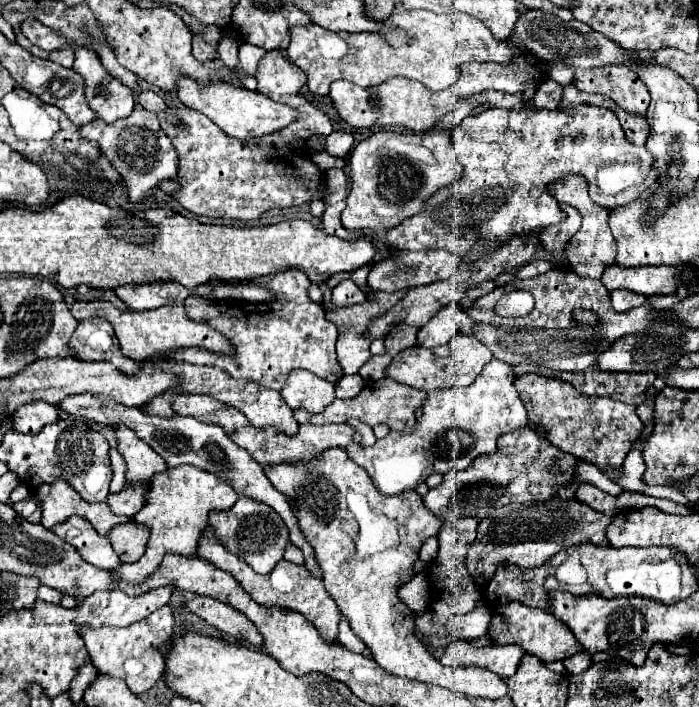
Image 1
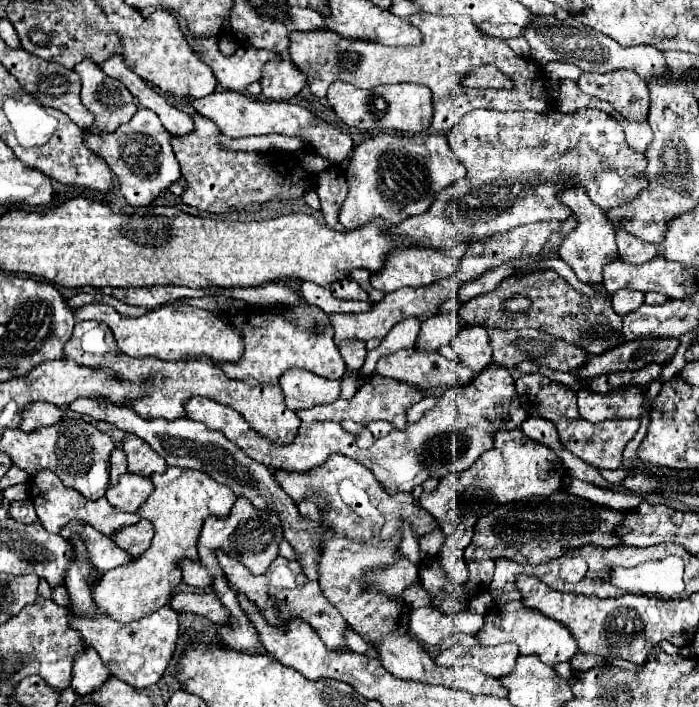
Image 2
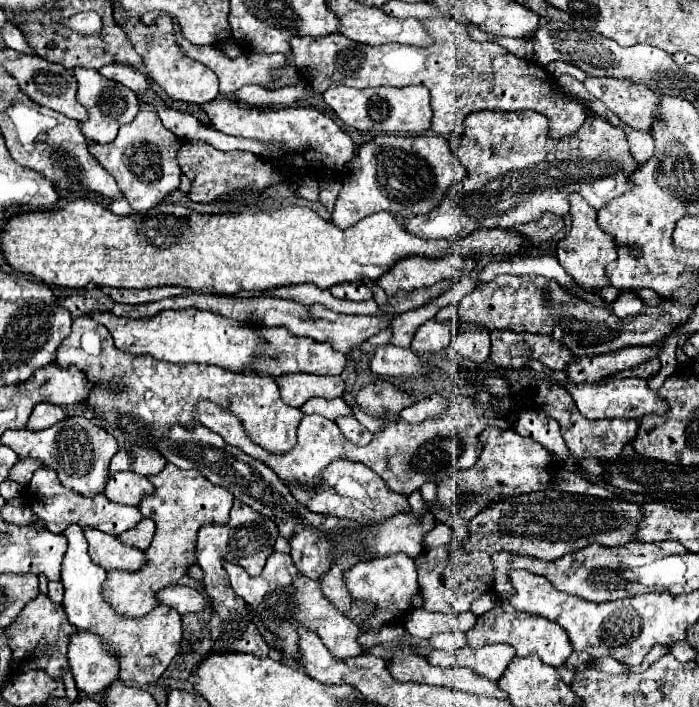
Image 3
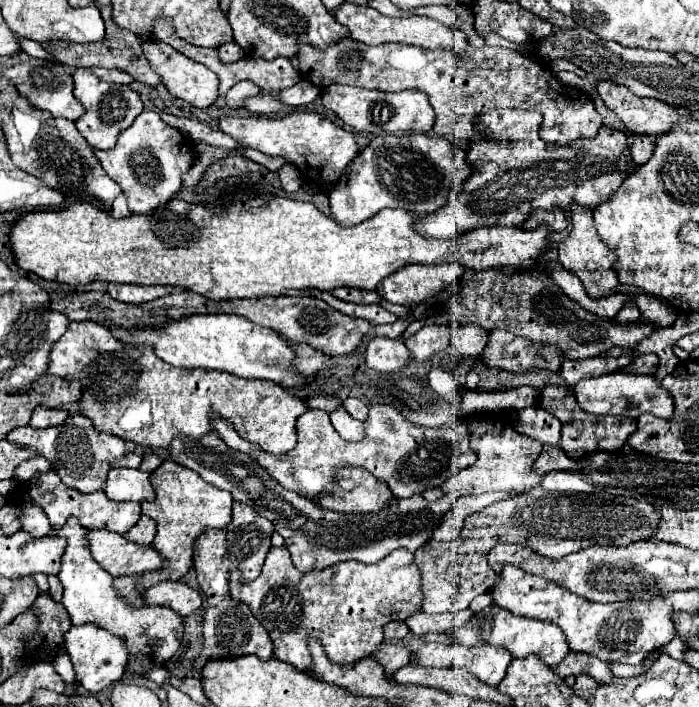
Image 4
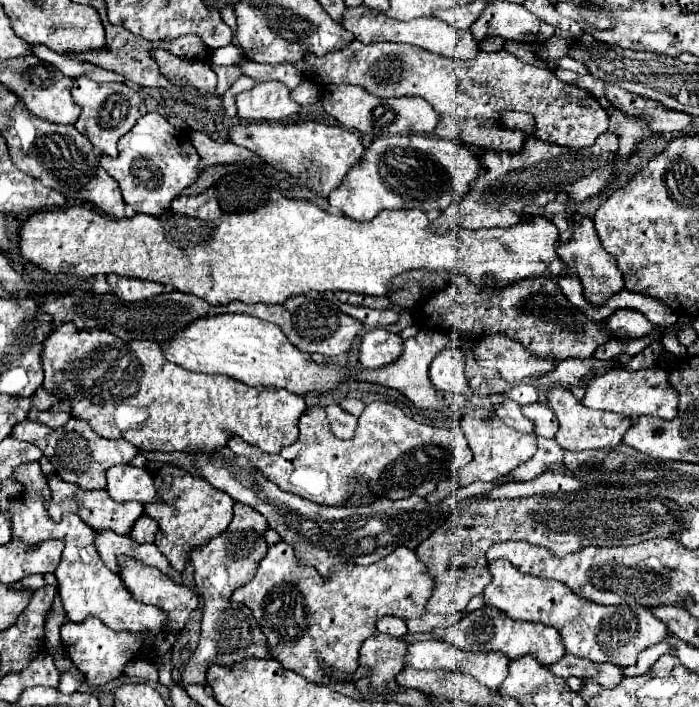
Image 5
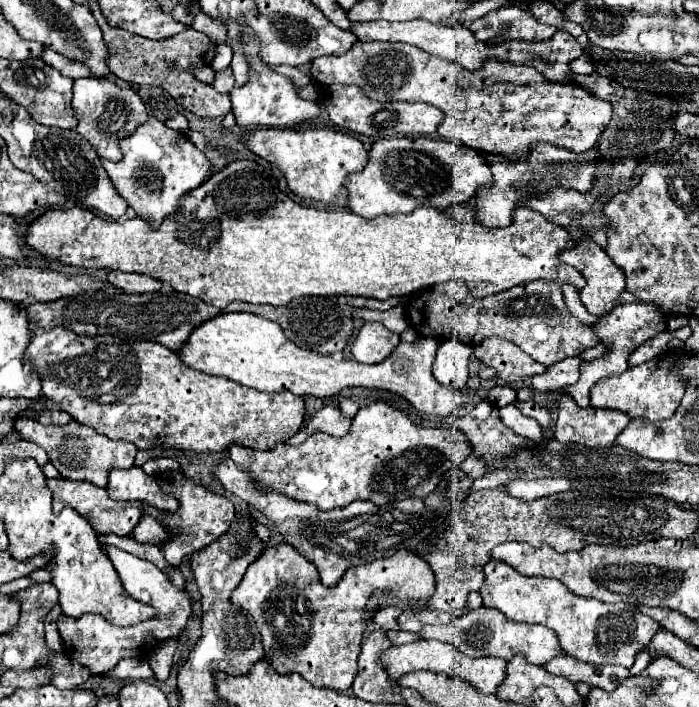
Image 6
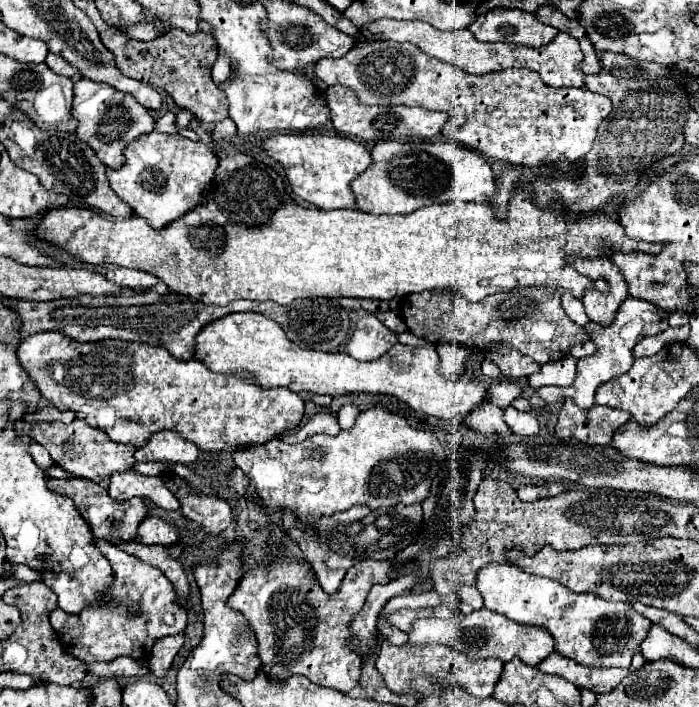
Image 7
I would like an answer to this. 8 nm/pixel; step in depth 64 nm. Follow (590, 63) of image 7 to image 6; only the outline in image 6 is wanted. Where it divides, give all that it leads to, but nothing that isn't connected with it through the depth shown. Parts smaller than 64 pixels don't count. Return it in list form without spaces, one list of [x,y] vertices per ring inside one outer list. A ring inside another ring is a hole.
[[[586,56],[576,58],[572,62],[572,72],[576,72],[576,74],[592,74],[594,70],[592,70],[592,64],[588,64],[588,62],[590,62],[590,58],[586,58]]]

